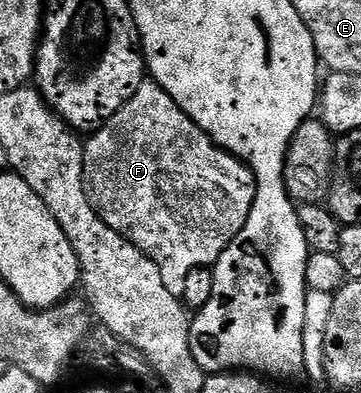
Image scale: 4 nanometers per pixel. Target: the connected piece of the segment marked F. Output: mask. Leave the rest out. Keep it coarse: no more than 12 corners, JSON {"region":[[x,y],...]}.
{"region":[[153,80],[85,139],[92,208],[181,295],[254,174]]}

